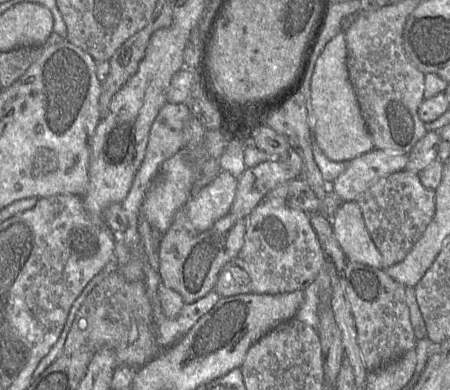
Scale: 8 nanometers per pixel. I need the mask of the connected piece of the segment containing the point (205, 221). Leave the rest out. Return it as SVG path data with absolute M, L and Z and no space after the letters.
M221 171L211 183L194 190L183 208L196 231L210 229L216 221L229 213L237 182L237 178L231 173Z

